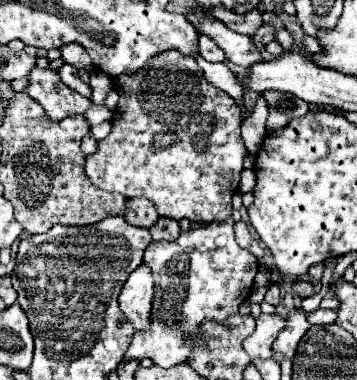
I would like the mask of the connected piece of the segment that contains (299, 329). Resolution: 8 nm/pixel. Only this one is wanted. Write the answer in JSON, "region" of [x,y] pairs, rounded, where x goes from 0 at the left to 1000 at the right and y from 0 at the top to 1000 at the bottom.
{"region":[[[829,813],[824,824],[807,829],[801,861],[784,871],[784,882],[768,897],[762,913],[762,945],[768,950],[796,950],[796,945],[824,945],[829,913],[852,876],[868,866],[868,850],[857,845],[857,829],[846,813]]]}

